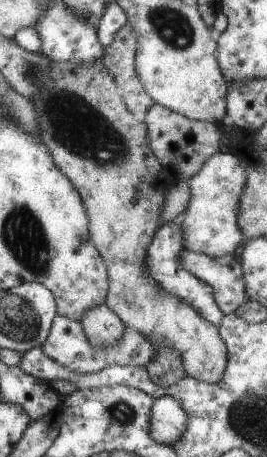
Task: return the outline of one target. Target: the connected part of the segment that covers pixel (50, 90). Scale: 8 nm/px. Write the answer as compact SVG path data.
M102 59L91 64L52 62L50 75L47 85L32 96L30 101L38 115L41 141L47 147L53 164L78 192L89 219L89 241L102 256L108 272L105 304L126 327L136 329L152 345L178 352L186 376L211 384L217 382L222 377L227 360L219 327L206 321L190 304L159 288L143 268L147 245L159 228L165 194L162 187L162 166L148 147L145 123L141 117L128 111L119 87L114 83Z

